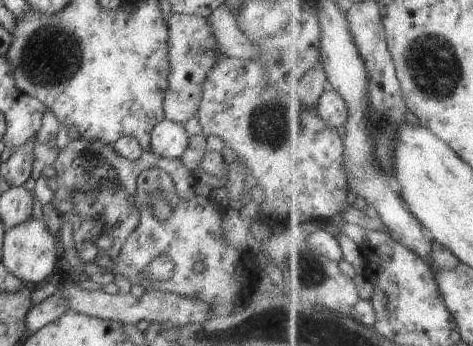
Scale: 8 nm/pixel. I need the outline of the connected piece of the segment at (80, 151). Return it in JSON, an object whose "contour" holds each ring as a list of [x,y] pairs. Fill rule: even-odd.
{"contour":[[[78,137],[59,150],[52,166],[56,173],[57,191],[49,203],[56,208],[61,219],[71,225],[79,259],[108,271],[114,265],[113,261],[127,235],[137,224],[139,213],[133,199],[137,198],[136,178],[143,169],[158,168],[169,173],[180,198],[194,197],[192,187],[196,179],[192,170],[187,170],[178,158],[163,158],[152,151],[143,151],[136,160],[127,160],[118,155],[110,144]]]}

